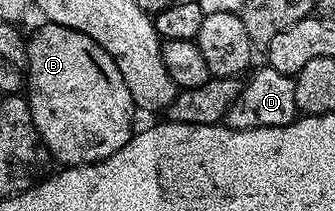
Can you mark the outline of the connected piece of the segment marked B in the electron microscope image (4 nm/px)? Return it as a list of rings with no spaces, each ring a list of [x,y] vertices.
[[[51,22],[41,25],[28,40],[26,65],[26,99],[30,114],[34,118],[34,126],[40,135],[41,145],[48,149],[49,157],[53,161],[61,160],[59,163],[64,166],[96,164],[99,160],[110,158],[110,154],[122,150],[122,146],[126,146],[126,142],[134,134],[134,105],[130,90],[114,58],[110,58],[110,54],[106,54],[106,50],[102,50],[102,46],[94,42],[94,38],[78,30],[70,30],[66,26]]]

